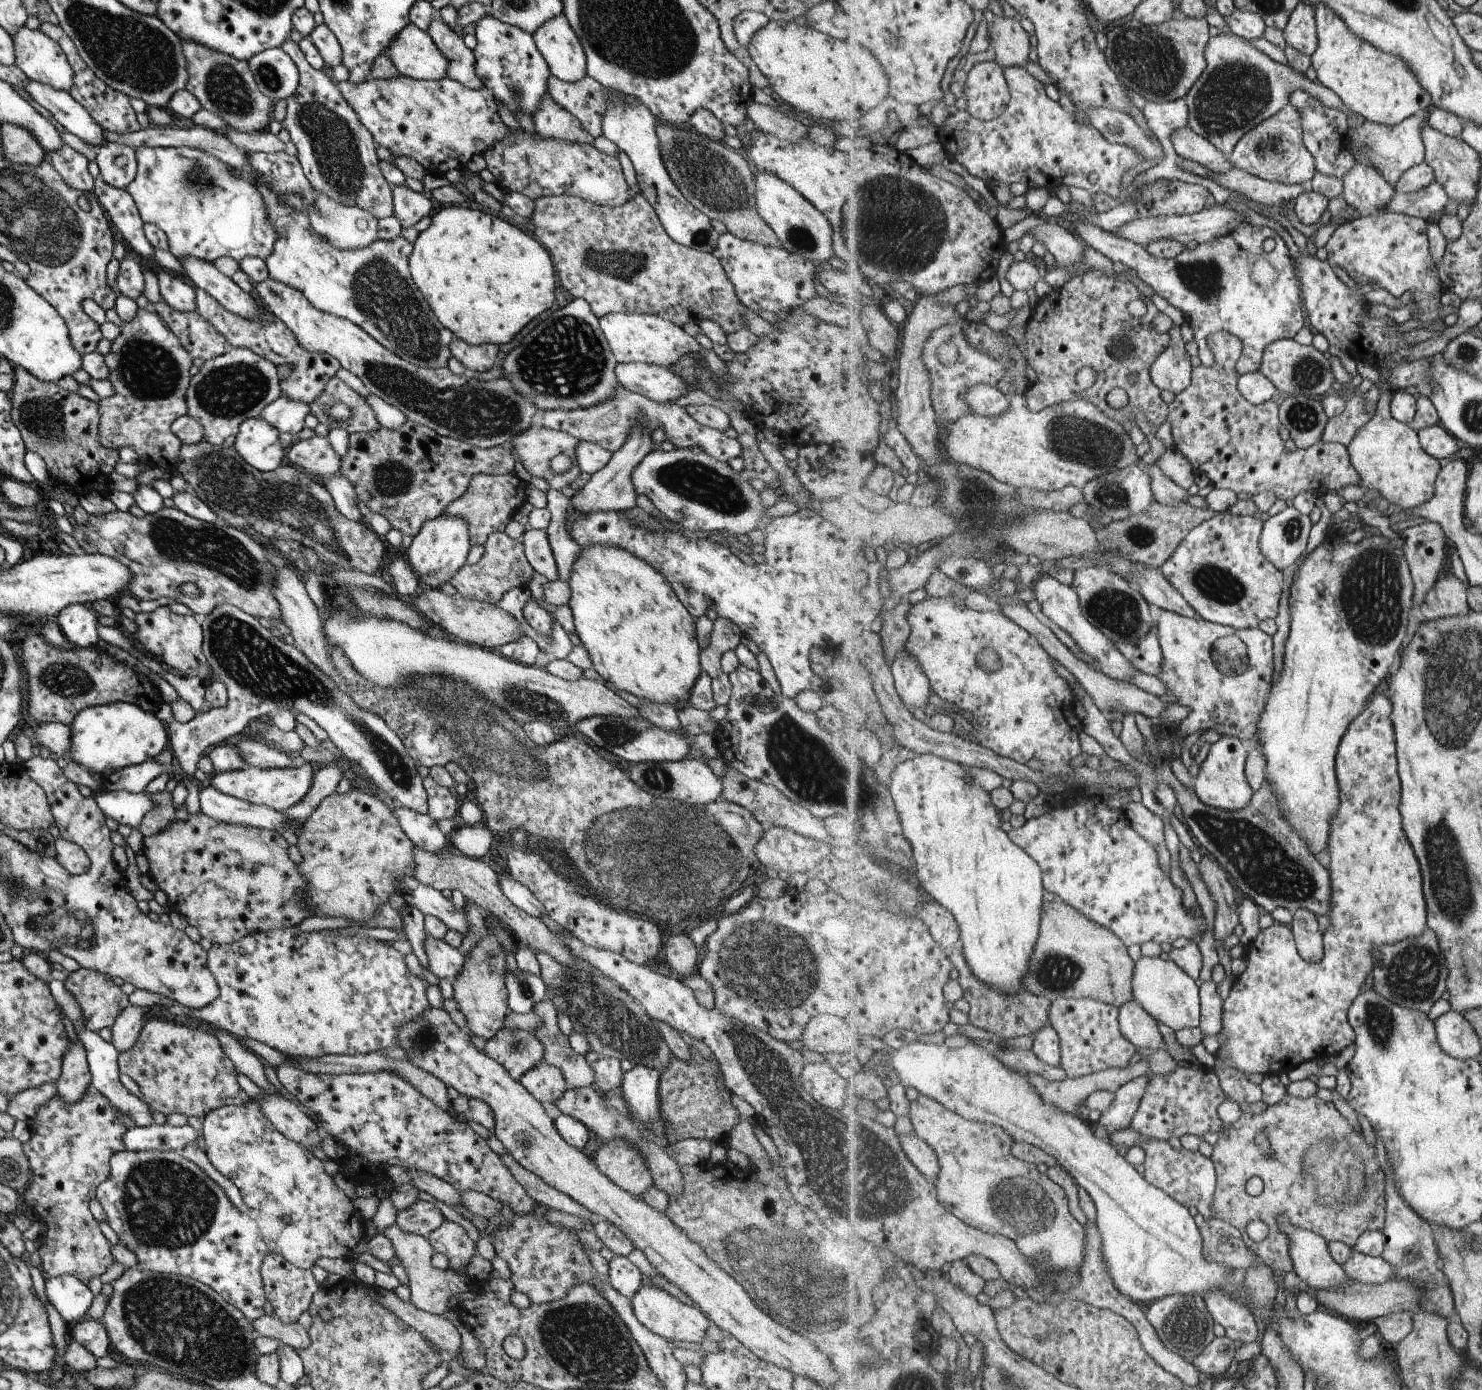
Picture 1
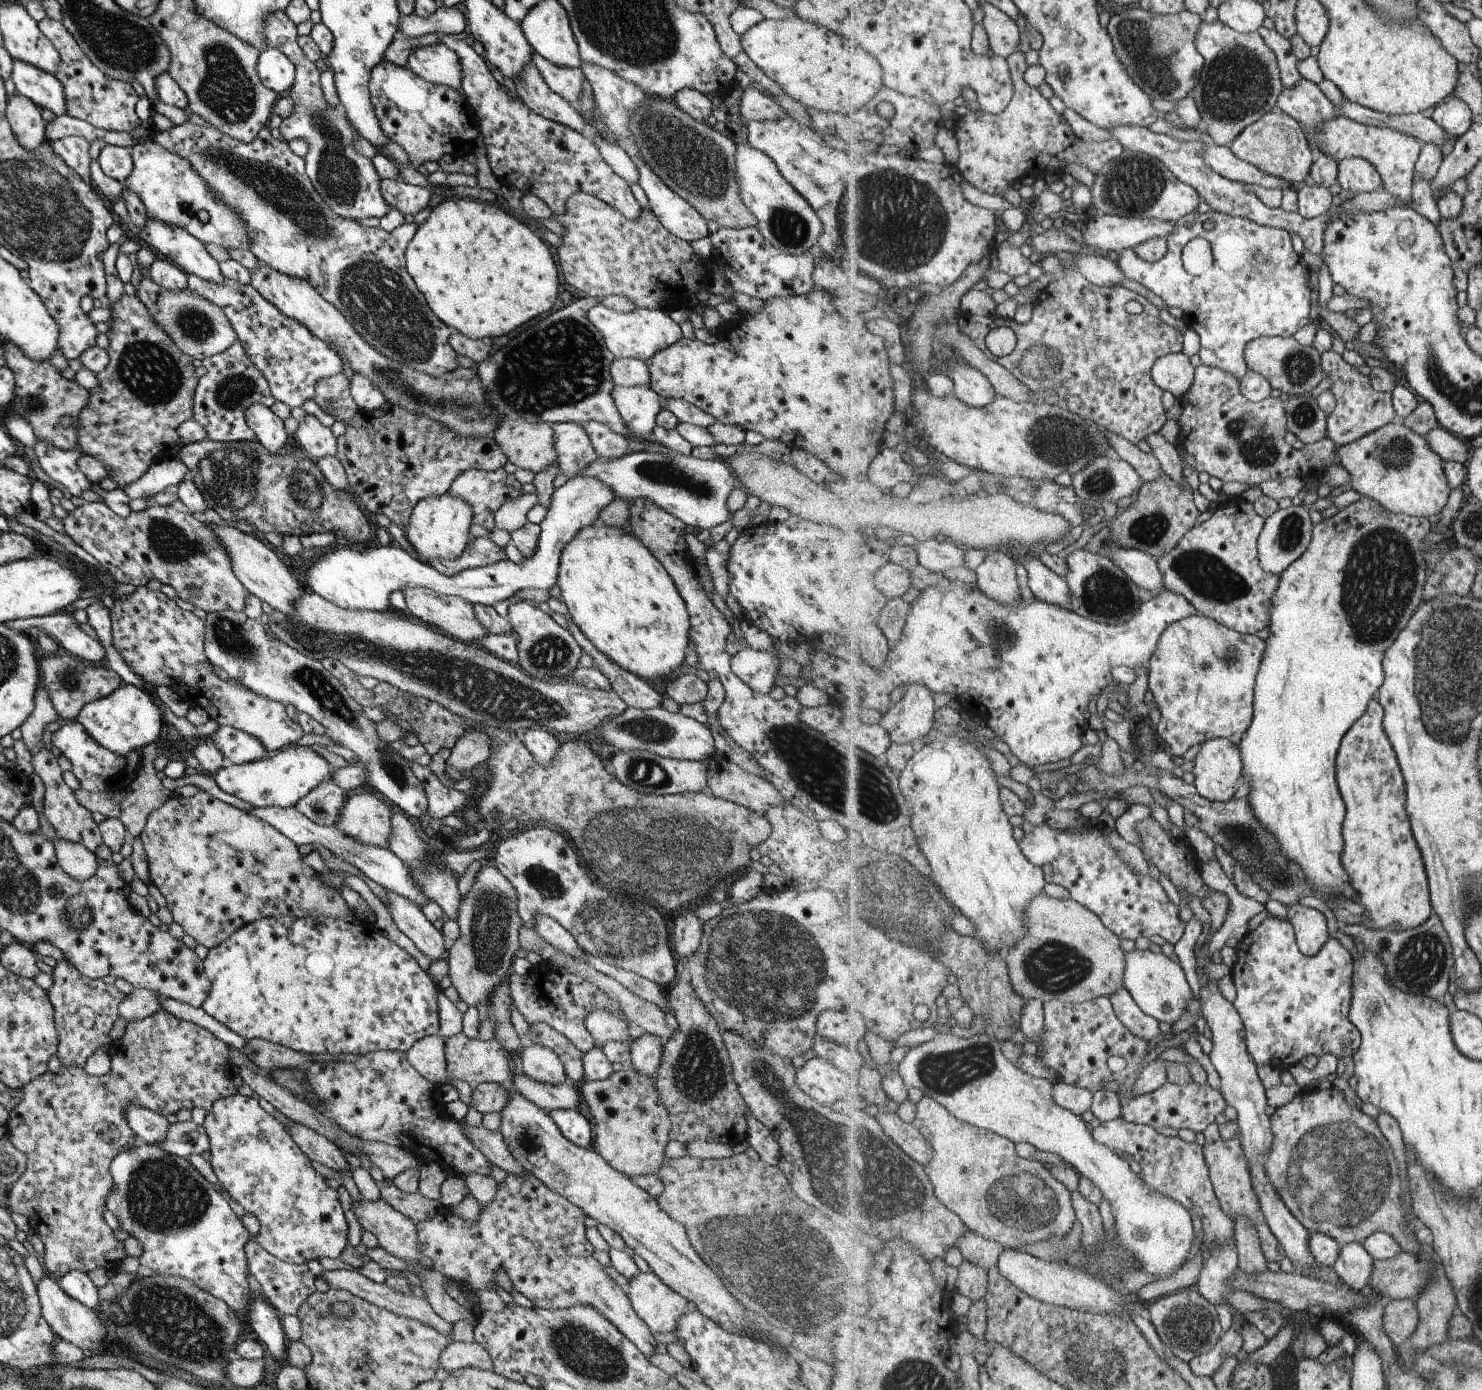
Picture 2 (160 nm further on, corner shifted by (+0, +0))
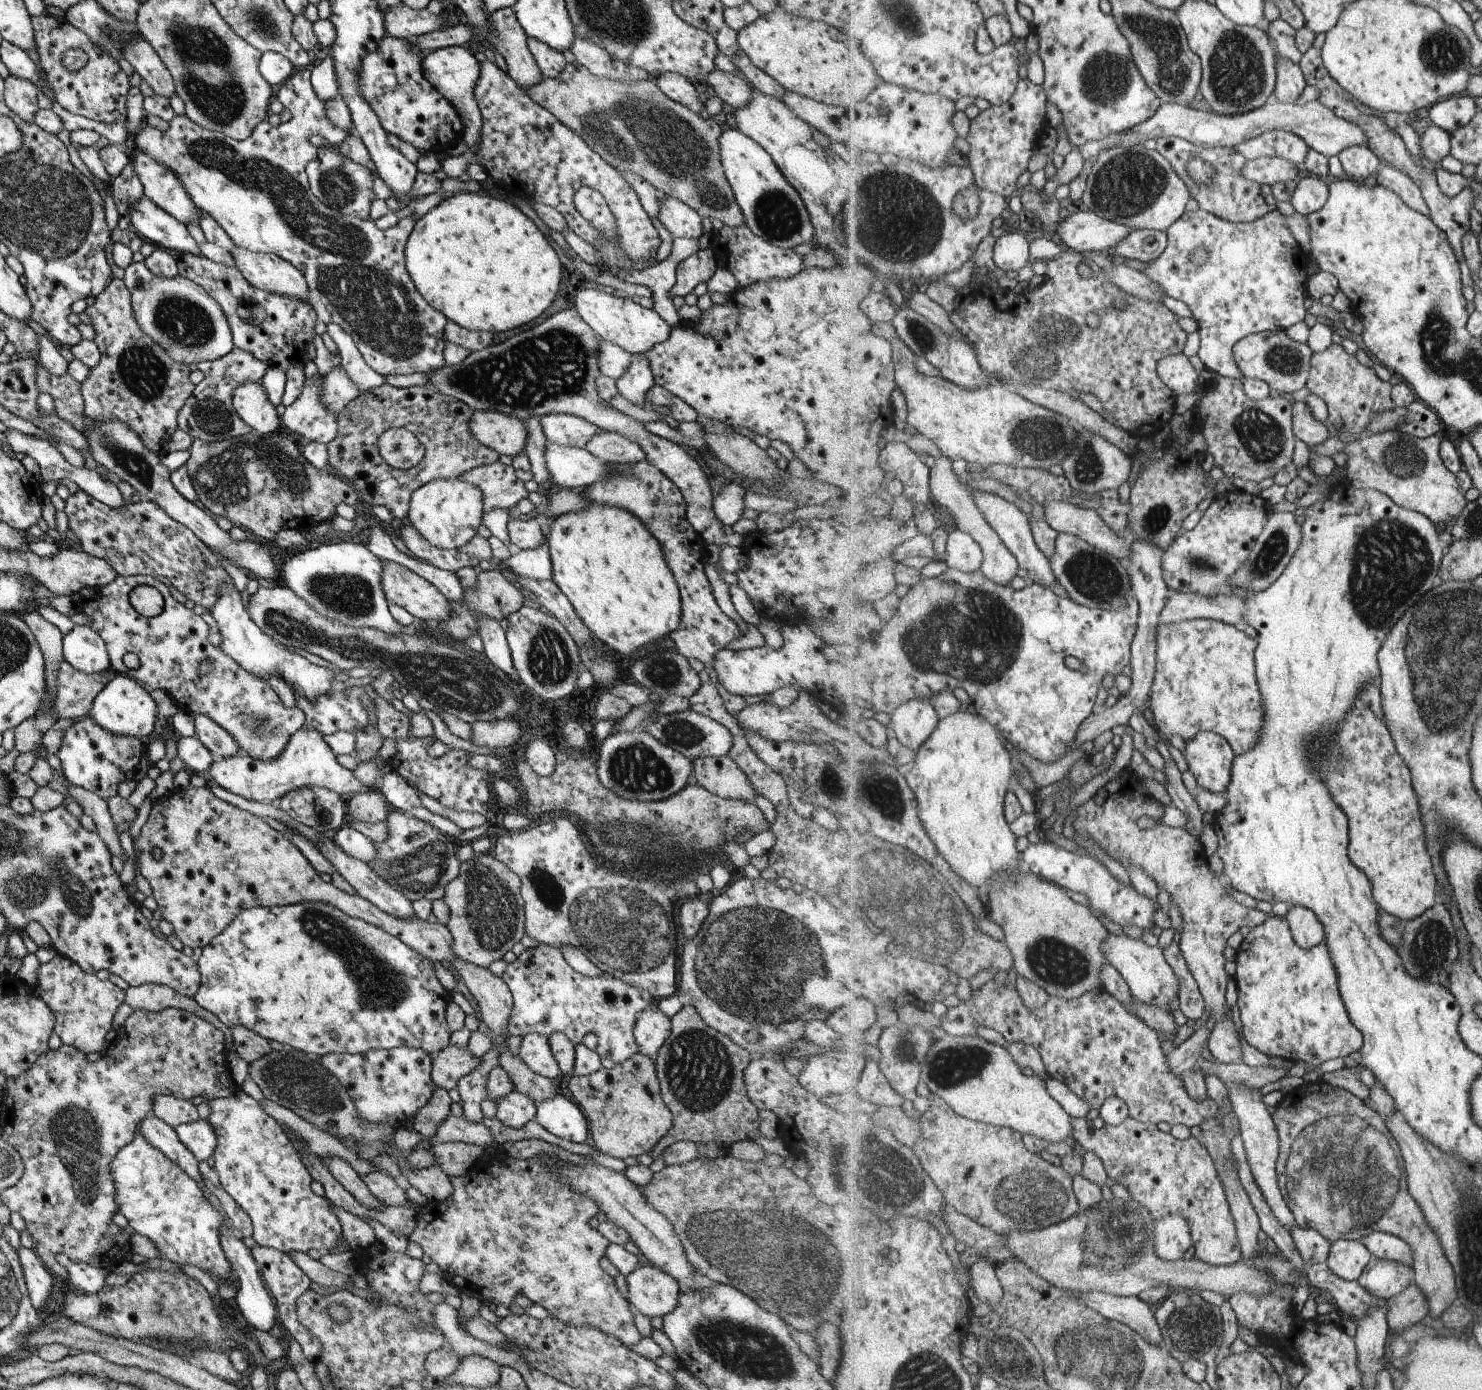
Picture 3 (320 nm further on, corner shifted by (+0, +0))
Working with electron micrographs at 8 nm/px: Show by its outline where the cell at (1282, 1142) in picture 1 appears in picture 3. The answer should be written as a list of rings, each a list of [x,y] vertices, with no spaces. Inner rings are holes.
[[[1319,1081],[1304,1082],[1298,1088],[1286,1090],[1272,1115],[1281,1146],[1278,1179],[1297,1222],[1307,1228],[1317,1229],[1331,1243],[1341,1239],[1361,1241],[1375,1231],[1400,1236],[1414,1250],[1414,1280],[1427,1295],[1429,1316],[1441,1318],[1459,1300],[1454,1268],[1448,1259],[1442,1238],[1430,1225],[1420,1204],[1410,1193],[1403,1149],[1395,1135],[1391,1134],[1387,1117],[1382,1117],[1379,1111],[1371,1110],[1350,1090]]]

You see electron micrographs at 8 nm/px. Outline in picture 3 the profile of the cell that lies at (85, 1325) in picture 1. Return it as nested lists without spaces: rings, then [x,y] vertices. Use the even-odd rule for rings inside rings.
[[[19,1247],[15,1252],[21,1267],[30,1303],[36,1312],[42,1316],[40,1308],[45,1306],[49,1293],[55,1286],[53,1277],[45,1270],[33,1249]]]

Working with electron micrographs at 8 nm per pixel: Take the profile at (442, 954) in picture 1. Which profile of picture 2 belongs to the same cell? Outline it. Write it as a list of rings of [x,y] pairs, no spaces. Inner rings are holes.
[[[386,890],[387,904],[385,908],[389,912],[389,920],[425,955],[430,962],[445,960],[447,950],[443,945],[442,933],[439,925],[432,925],[421,913],[419,907],[407,898],[395,895]]]

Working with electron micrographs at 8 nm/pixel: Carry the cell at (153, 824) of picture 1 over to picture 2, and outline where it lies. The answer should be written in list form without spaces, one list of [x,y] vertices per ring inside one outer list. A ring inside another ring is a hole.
[[[151,743],[139,750],[140,768],[138,774],[131,782],[130,794],[120,800],[121,814],[119,814],[118,820],[132,838],[141,834],[147,816],[153,810],[161,808],[173,795],[173,792],[162,786],[153,769],[153,760],[159,756],[155,749],[155,744]]]

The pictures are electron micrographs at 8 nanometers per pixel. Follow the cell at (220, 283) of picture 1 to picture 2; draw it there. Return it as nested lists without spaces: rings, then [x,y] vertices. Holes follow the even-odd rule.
[[[147,220],[139,230],[139,239],[165,256],[185,274],[193,274],[201,280],[223,284],[224,277],[218,263],[205,252],[204,246],[179,226],[169,226],[159,220]]]

